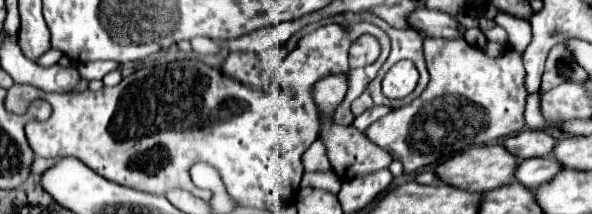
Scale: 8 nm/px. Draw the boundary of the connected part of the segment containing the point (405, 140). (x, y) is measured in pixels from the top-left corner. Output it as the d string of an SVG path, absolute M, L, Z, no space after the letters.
M424 37L424 59L430 73L430 83L424 93L402 109L390 111L386 117L374 121L364 133L378 147L386 149L396 161L404 165L404 173L416 173L424 165L434 161L446 161L456 153L462 153L468 143L486 145L500 141L504 137L516 135L524 129L524 107L526 107L526 87L524 87L524 65L522 55L508 49L500 57L492 59L482 49L468 45L464 37L456 39L434 39Z

